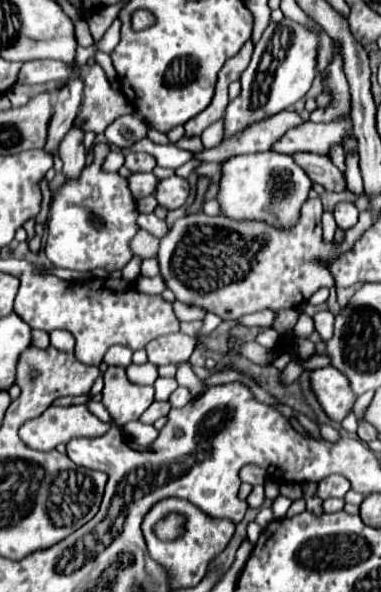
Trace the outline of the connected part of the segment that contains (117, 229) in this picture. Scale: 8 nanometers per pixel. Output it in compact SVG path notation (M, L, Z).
M98 142L94 148L94 162L88 164L76 182L64 182L50 204L50 224L46 256L58 268L76 272L92 272L102 268L106 272L122 270L134 256L130 240L140 230L136 224L138 204L128 188L128 180L118 172L104 172L102 162L108 154L108 144Z

